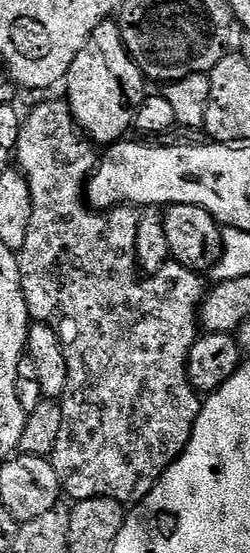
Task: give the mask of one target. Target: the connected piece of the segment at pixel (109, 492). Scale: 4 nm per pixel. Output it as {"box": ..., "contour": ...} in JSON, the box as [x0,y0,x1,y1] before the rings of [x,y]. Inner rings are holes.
{"box":[16,100,207,504],"contour":[[[65,100],[59,102],[42,102],[29,115],[23,117],[16,155],[18,154],[17,169],[28,182],[28,188],[32,192],[32,224],[28,228],[28,240],[24,240],[24,248],[18,254],[18,266],[22,270],[22,291],[28,304],[28,312],[34,322],[48,324],[60,336],[64,356],[68,364],[68,384],[66,393],[61,399],[62,414],[66,418],[64,436],[56,444],[52,455],[52,461],[56,468],[56,476],[62,485],[62,494],[70,497],[74,502],[83,502],[89,498],[111,498],[123,504],[137,504],[152,492],[152,488],[162,478],[162,473],[171,466],[184,452],[184,448],[190,443],[190,437],[194,431],[203,399],[200,397],[194,385],[190,383],[190,377],[186,371],[186,357],[190,355],[190,349],[200,337],[200,307],[202,299],[207,293],[207,283],[202,283],[197,273],[179,262],[169,261],[162,270],[149,276],[141,276],[136,265],[134,245],[136,244],[136,228],[138,227],[137,209],[129,206],[119,206],[113,210],[99,212],[91,208],[85,197],[87,181],[94,173],[96,154],[94,158],[95,143],[83,134],[82,129],[76,124],[76,120],[70,111],[70,104]]]}

